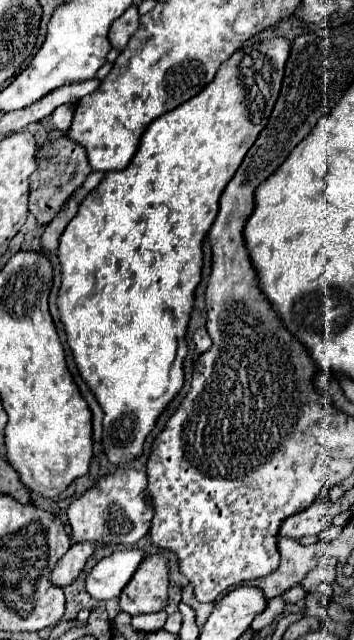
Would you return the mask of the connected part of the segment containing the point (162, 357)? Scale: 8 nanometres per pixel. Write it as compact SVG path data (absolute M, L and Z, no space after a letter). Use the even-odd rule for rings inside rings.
M276 38L276 44L266 40L260 44L252 44L252 46L244 46L240 50L236 50L218 70L214 82L210 82L210 86L206 86L198 96L194 96L190 102L184 102L182 106L174 108L172 112L166 112L164 116L156 118L144 132L142 140L140 140L140 148L136 152L136 156L132 158L132 162L128 164L128 168L120 170L120 172L108 172L102 182L82 200L78 214L68 222L66 230L60 236L60 246L58 246L58 260L60 260L60 268L62 268L62 286L56 298L58 304L58 312L60 312L60 320L64 324L64 332L66 332L66 342L74 354L74 362L80 370L80 376L86 380L86 384L90 386L92 394L96 396L102 412L104 412L104 434L102 434L102 446L104 446L104 454L112 464L126 464L134 458L138 458L142 454L142 444L146 440L146 436L150 434L150 430L156 424L156 418L162 414L162 410L168 406L168 402L180 392L180 388L184 386L184 371L183 362L186 357L186 342L184 342L184 334L186 334L186 326L188 326L188 316L192 312L192 296L194 296L194 288L198 286L200 280L200 268L202 268L202 240L206 236L206 232L210 230L216 214L218 214L218 200L222 190L226 188L226 184L230 182L230 178L234 176L234 172L238 170L238 166L242 164L248 148L254 144L254 140L258 138L260 130L264 128L262 124L262 114L270 114L276 98L280 94L280 84L282 84L282 76L284 76L284 64L290 52L290 42L284 38Z

